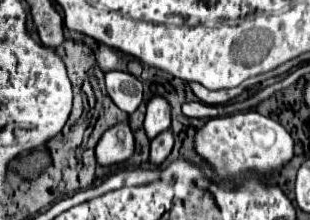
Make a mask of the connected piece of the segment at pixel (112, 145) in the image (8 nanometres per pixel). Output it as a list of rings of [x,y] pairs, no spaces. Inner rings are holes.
[[[118,123],[110,127],[96,145],[96,159],[100,165],[114,165],[126,161],[134,153],[134,137],[128,123]],[[118,131],[124,133],[124,139],[118,137]]]

